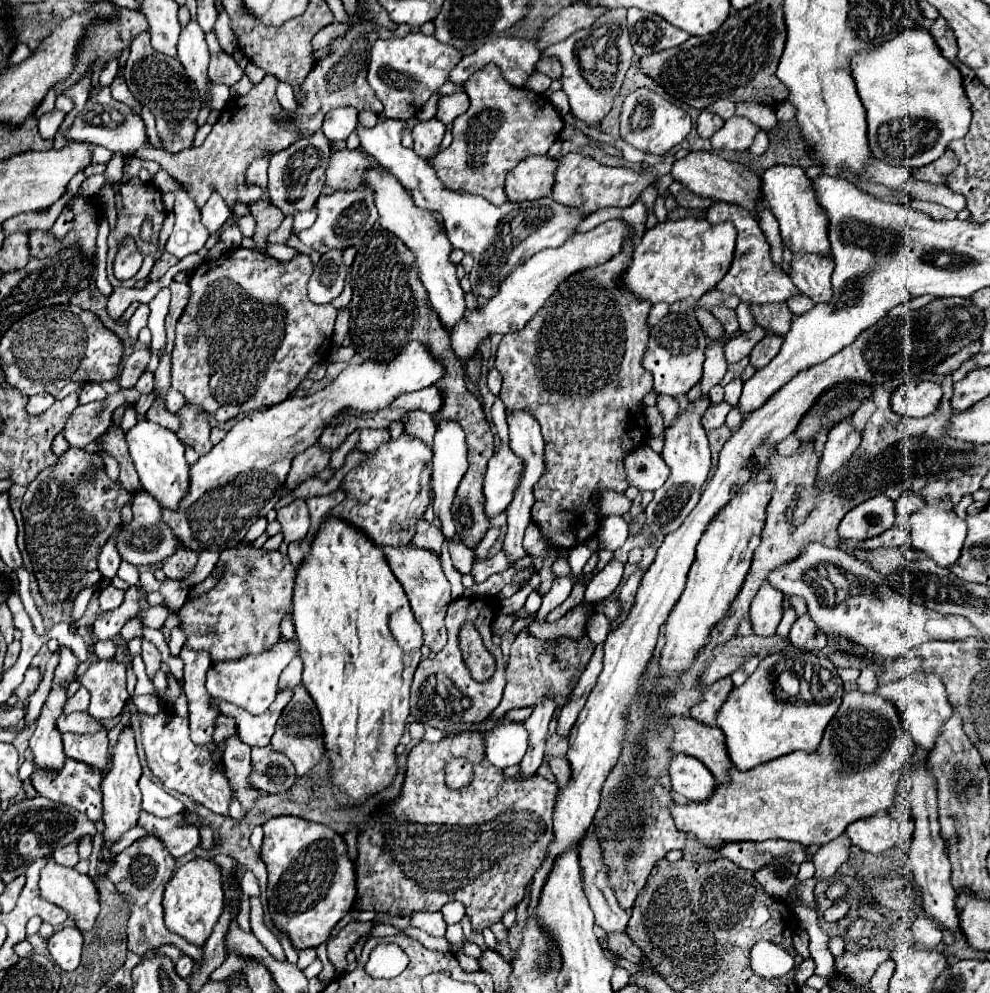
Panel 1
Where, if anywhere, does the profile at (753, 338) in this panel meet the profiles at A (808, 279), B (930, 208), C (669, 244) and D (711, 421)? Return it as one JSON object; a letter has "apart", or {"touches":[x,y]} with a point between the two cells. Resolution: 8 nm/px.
{"A":"apart","B":"apart","C":"apart","D":"apart"}

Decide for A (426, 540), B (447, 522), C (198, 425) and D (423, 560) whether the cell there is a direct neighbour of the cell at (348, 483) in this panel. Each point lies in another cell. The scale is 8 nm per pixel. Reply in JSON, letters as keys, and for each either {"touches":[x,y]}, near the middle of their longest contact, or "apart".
{"A":{"touches":[416,529]},"B":{"touches":[432,462]},"C":"apart","D":{"touches":[397,546]}}

